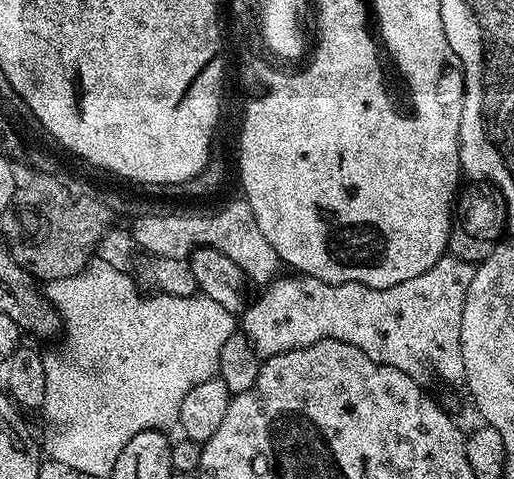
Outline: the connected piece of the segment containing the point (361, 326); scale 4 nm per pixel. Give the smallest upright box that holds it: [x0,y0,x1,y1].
[242,255,476,385]

